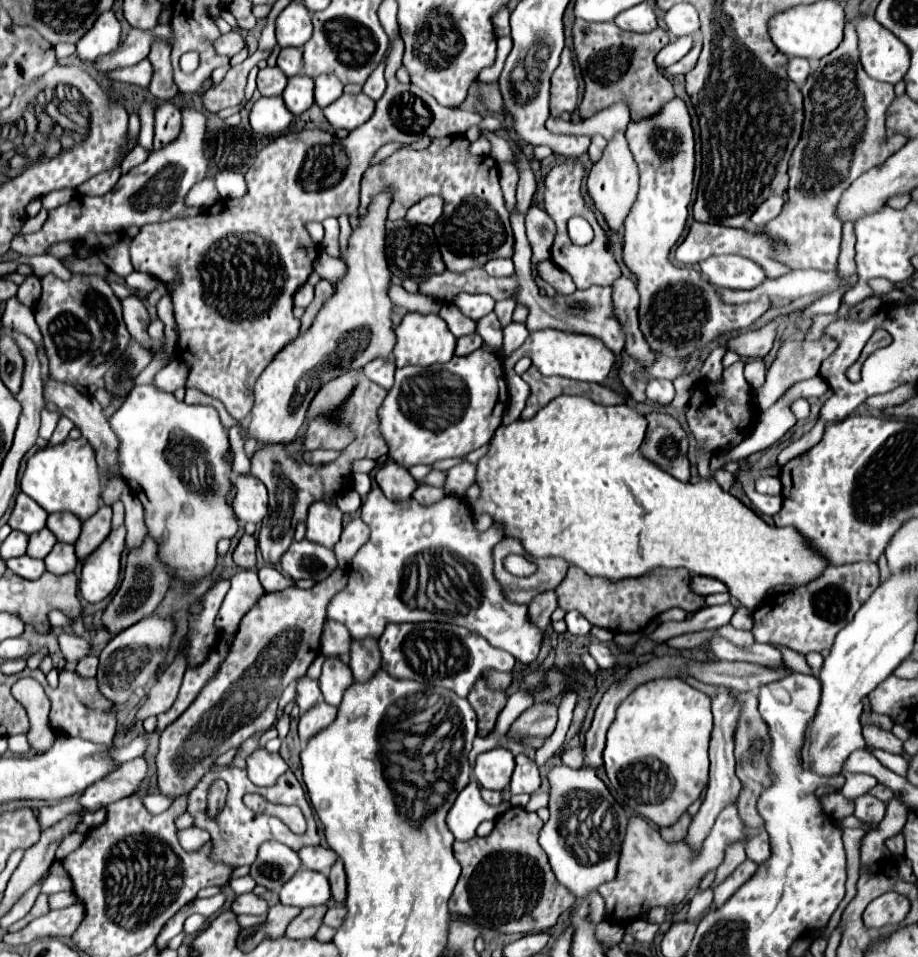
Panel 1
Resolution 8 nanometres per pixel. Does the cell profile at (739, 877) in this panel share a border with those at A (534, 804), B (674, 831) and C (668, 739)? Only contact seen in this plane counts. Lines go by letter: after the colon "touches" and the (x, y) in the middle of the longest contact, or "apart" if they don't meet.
A: apart
B: apart
C: apart

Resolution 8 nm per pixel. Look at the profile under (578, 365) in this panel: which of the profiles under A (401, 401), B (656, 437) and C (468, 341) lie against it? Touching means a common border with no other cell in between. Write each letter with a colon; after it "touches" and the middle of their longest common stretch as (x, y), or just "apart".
A: touches (503, 366)
B: apart
C: apart

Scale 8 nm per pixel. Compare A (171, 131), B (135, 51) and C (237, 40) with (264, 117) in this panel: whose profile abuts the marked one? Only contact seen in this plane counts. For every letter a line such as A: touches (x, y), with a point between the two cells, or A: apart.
A: apart
B: apart
C: apart

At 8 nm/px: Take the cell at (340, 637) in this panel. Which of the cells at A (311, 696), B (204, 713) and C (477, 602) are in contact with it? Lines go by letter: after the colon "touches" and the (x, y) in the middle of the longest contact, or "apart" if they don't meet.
A: apart
B: touches (322, 636)
C: touches (343, 626)

